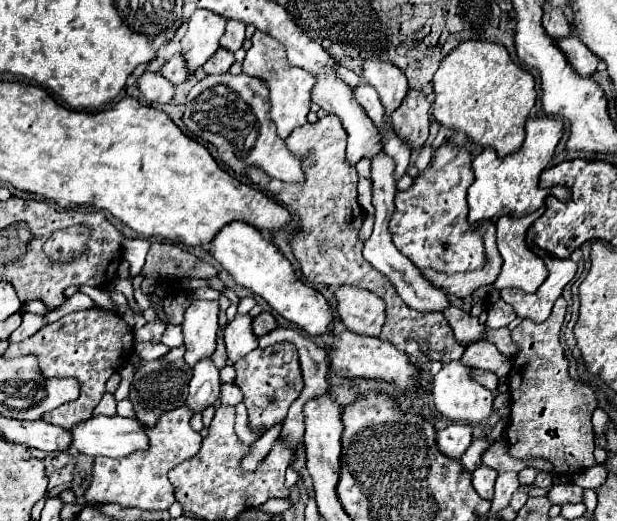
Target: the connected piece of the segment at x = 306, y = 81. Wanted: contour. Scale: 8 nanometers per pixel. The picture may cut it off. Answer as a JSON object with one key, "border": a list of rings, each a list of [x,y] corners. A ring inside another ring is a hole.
{"border":[[[257,30],[251,40],[253,40],[253,46],[247,50],[247,56],[243,60],[243,72],[249,76],[257,76],[257,78],[267,82],[271,118],[277,126],[279,138],[285,140],[295,128],[307,124],[307,114],[311,108],[311,88],[315,84],[315,78],[303,68],[291,66],[285,52],[283,52],[283,46],[275,38],[267,36],[265,32]]]}

